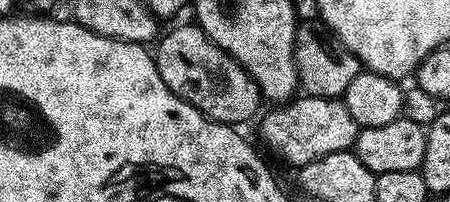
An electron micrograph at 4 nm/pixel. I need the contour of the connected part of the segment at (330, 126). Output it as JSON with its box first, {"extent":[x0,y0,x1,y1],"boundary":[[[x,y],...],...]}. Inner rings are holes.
{"extent":[261,96,359,170],"boundary":[[[306,96],[294,98],[288,102],[282,103],[280,106],[273,106],[265,117],[262,115],[261,120],[261,136],[265,139],[265,144],[278,156],[281,160],[286,160],[289,164],[294,164],[297,170],[310,164],[312,160],[323,158],[327,154],[335,154],[336,152],[344,152],[357,139],[359,126],[353,118],[347,114],[347,110],[336,99],[326,98],[323,96]]]}

